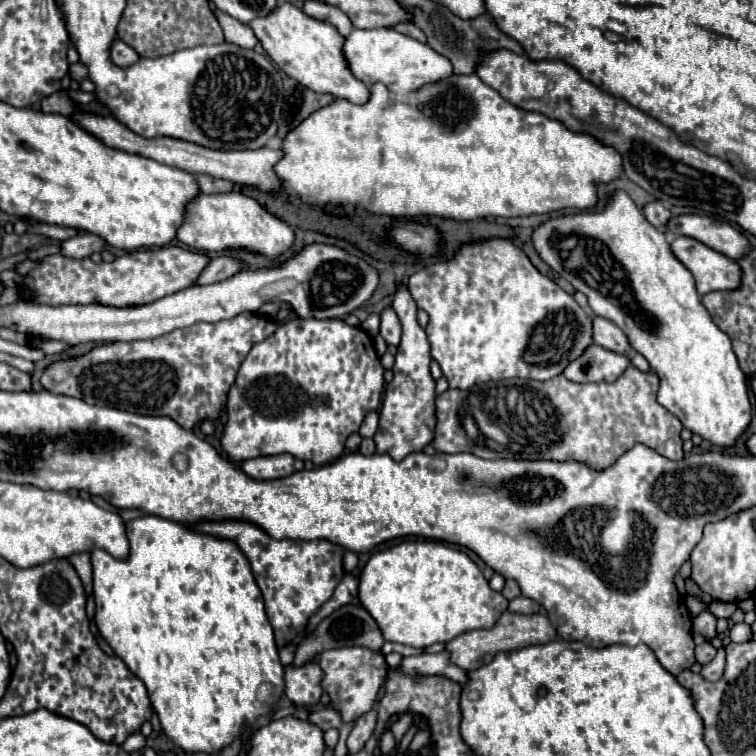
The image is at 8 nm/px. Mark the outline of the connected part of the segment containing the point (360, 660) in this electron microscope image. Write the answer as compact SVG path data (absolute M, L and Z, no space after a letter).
M345 647L345 649L331 649L317 657L321 669L325 671L323 689L331 697L331 707L337 709L343 717L343 721L355 721L367 711L373 709L375 697L387 677L389 667L385 665L385 659L371 649L365 647Z

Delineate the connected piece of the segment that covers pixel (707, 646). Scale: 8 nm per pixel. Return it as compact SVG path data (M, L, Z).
M705 641L705 643L697 645L695 655L697 655L697 661L699 661L701 665L705 665L705 663L709 663L709 661L715 657L715 647L713 647L709 641Z

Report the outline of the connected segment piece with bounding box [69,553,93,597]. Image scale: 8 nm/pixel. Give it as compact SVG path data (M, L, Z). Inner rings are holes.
M77 553L77 555L71 555L71 557L69 557L69 563L75 567L77 575L81 577L86 596L89 597L92 594L93 583L93 567L91 567L91 555L89 555L89 553Z

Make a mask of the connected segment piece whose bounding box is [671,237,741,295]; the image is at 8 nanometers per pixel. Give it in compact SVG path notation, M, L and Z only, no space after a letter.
M675 237L671 251L695 277L699 295L729 291L741 285L741 265L693 237Z

